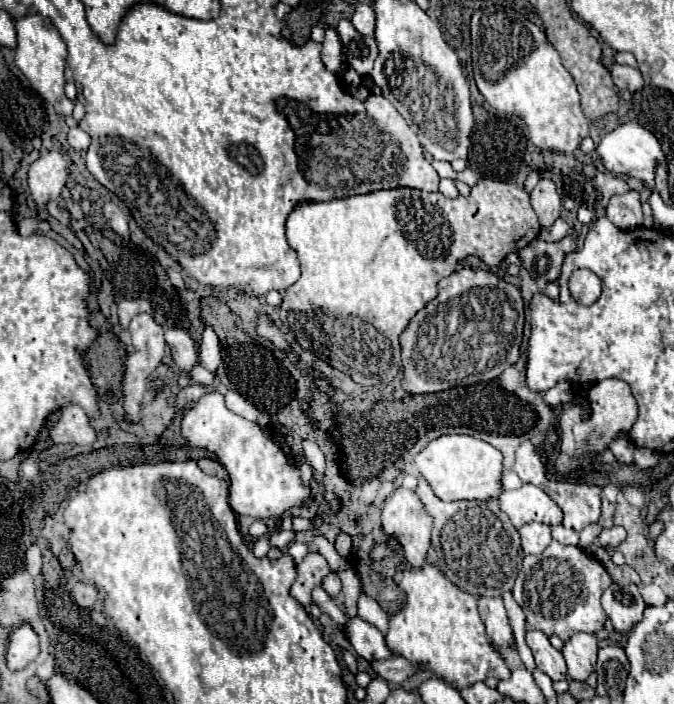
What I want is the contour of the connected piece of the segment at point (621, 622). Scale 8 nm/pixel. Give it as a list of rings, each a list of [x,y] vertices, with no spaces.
[[[612,584],[602,594],[602,606],[608,618],[614,624],[614,630],[620,634],[628,634],[640,620],[646,610],[646,602],[638,592],[638,586],[618,586]]]

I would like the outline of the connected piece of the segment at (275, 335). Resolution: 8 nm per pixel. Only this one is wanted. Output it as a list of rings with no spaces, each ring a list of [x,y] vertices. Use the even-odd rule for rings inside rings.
[[[258,316],[258,334],[268,338],[270,342],[274,342],[274,346],[278,346],[278,348],[284,348],[284,350],[288,348],[284,334],[268,320],[268,316]]]

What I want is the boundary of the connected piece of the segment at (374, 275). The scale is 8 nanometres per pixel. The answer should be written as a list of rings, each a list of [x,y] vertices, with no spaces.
[[[478,180],[476,186],[472,186],[468,196],[458,196],[458,198],[446,198],[442,192],[422,192],[416,188],[390,188],[390,190],[378,190],[378,192],[368,192],[362,196],[348,196],[342,200],[328,200],[328,202],[300,202],[286,220],[286,240],[288,244],[296,250],[300,266],[302,266],[302,276],[284,292],[282,304],[280,304],[280,320],[284,332],[290,330],[290,334],[296,338],[296,342],[312,352],[316,358],[324,360],[332,368],[338,368],[340,372],[348,374],[354,382],[370,386],[370,384],[390,384],[392,378],[402,370],[400,362],[400,334],[408,326],[410,318],[422,310],[430,300],[438,296],[438,280],[444,276],[450,276],[460,260],[466,256],[474,254],[480,260],[484,260],[488,266],[498,266],[510,252],[522,250],[526,244],[530,244],[534,238],[540,234],[540,224],[538,218],[530,206],[528,192],[522,188],[510,184],[510,182],[500,182],[500,180]]]

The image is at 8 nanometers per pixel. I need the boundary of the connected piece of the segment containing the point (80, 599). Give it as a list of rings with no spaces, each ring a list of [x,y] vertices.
[[[78,582],[78,584],[74,584],[74,588],[72,588],[72,596],[74,596],[74,600],[76,600],[78,606],[82,606],[82,608],[92,608],[92,606],[96,604],[98,590],[96,590],[96,586],[92,586],[92,584]]]

